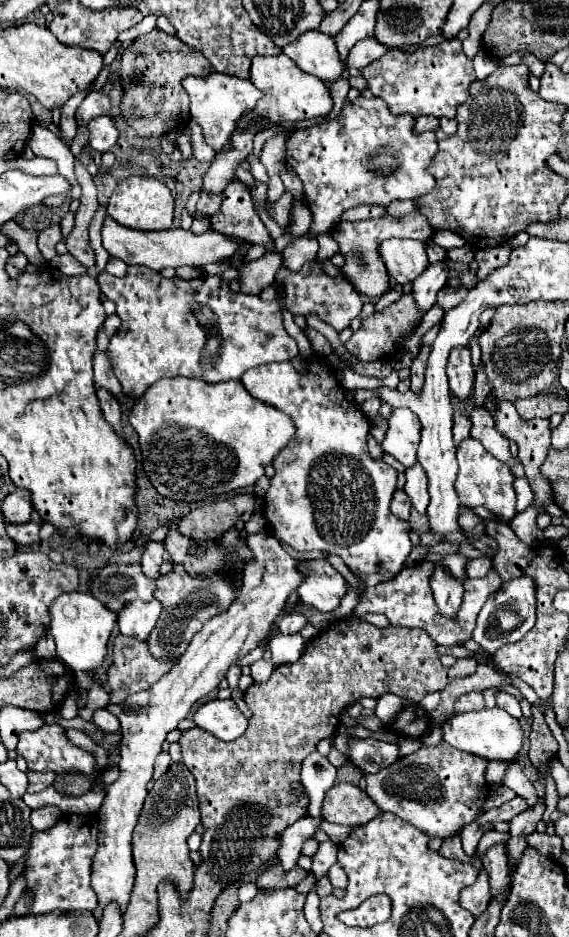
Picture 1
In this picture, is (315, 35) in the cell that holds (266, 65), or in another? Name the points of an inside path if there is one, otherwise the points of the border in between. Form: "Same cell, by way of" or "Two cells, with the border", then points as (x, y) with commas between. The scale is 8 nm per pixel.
Two cells, with the border (282, 53), (291, 58), (293, 62), (296, 62), (301, 70), (304, 70), (307, 74), (318, 76), (319, 80), (329, 85)

